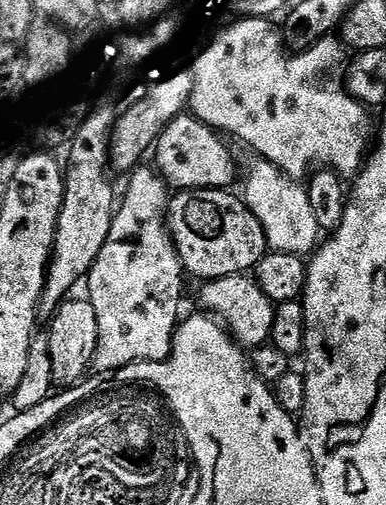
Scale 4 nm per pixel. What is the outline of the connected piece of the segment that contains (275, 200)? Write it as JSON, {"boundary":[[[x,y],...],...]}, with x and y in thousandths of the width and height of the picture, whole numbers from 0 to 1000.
{"boundary":[[[671,313],[650,329],[630,396],[645,416],[681,446],[699,493],[710,501],[803,505],[829,481],[834,451],[798,374],[767,354],[741,349],[697,319]]]}

